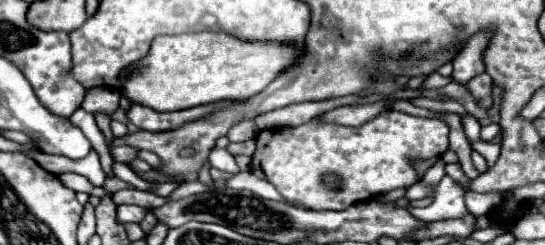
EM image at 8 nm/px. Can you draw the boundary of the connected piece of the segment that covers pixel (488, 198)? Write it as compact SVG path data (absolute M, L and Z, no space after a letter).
M466 193L464 201L470 213L474 215L486 215L488 209L494 209L492 205L502 199L502 193Z

